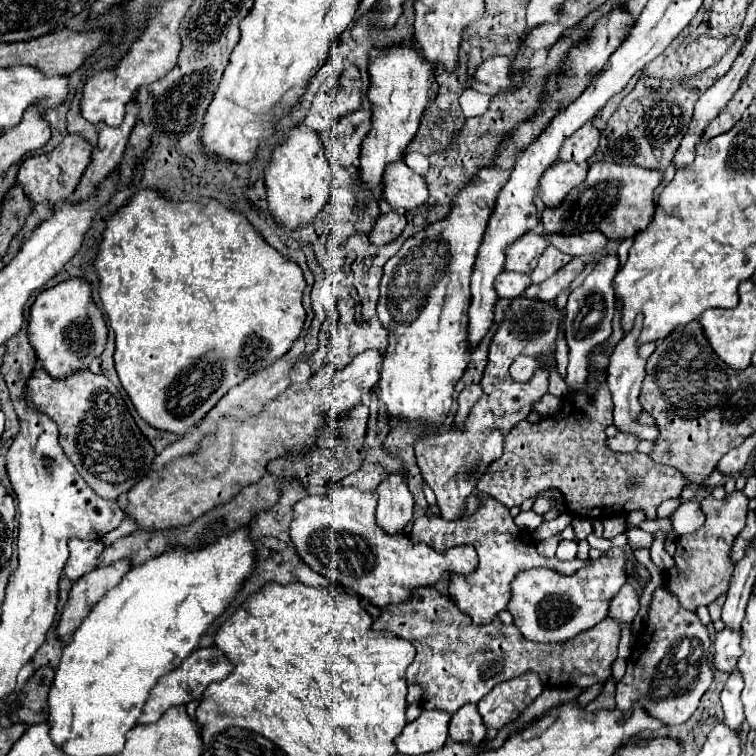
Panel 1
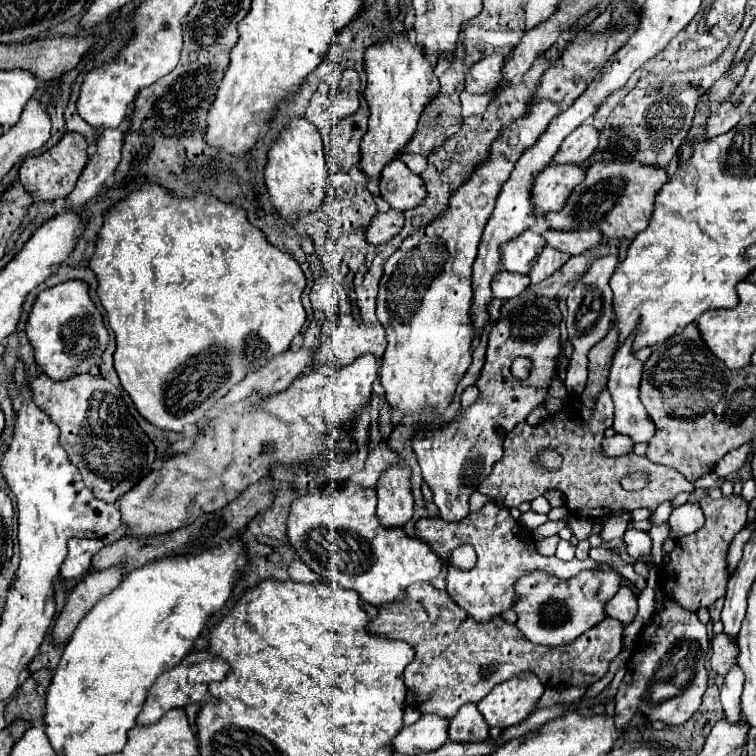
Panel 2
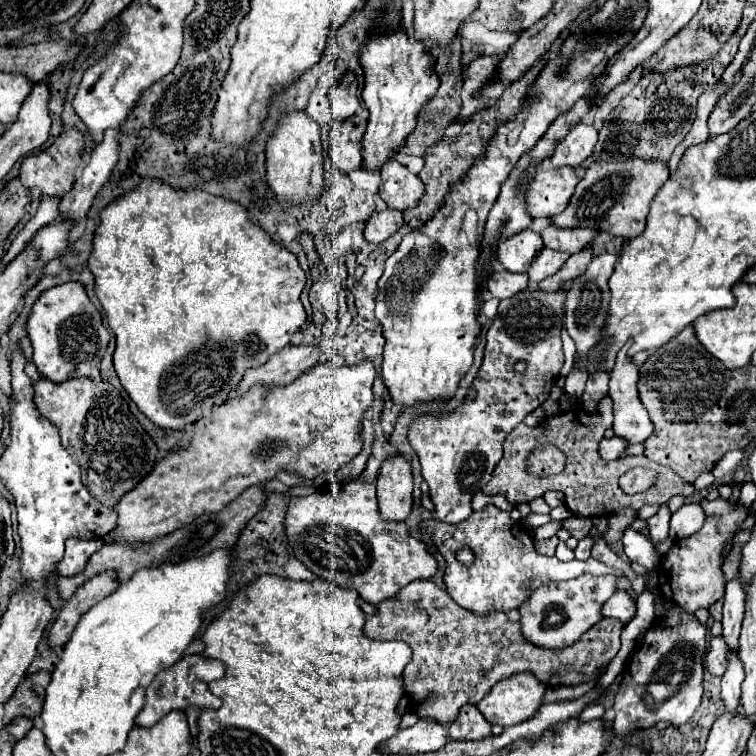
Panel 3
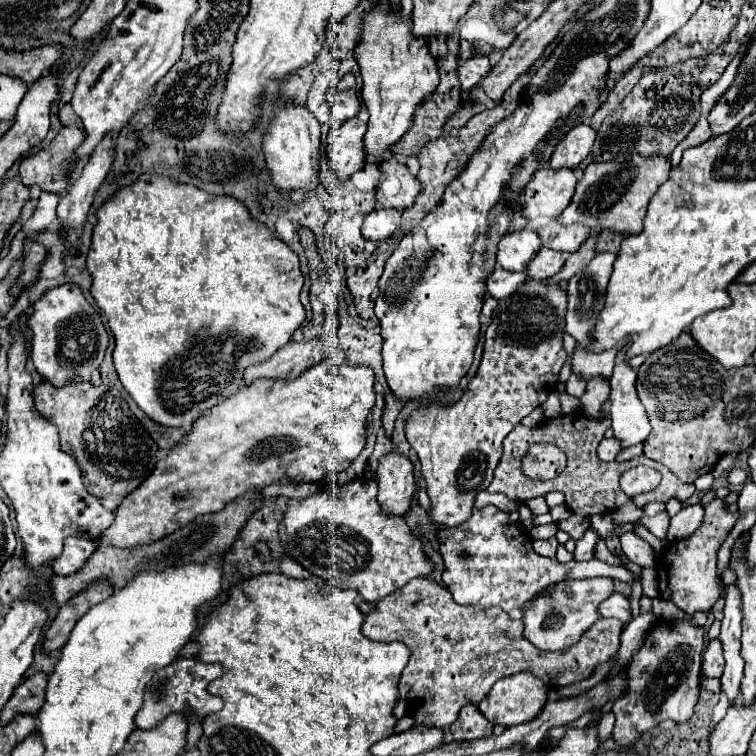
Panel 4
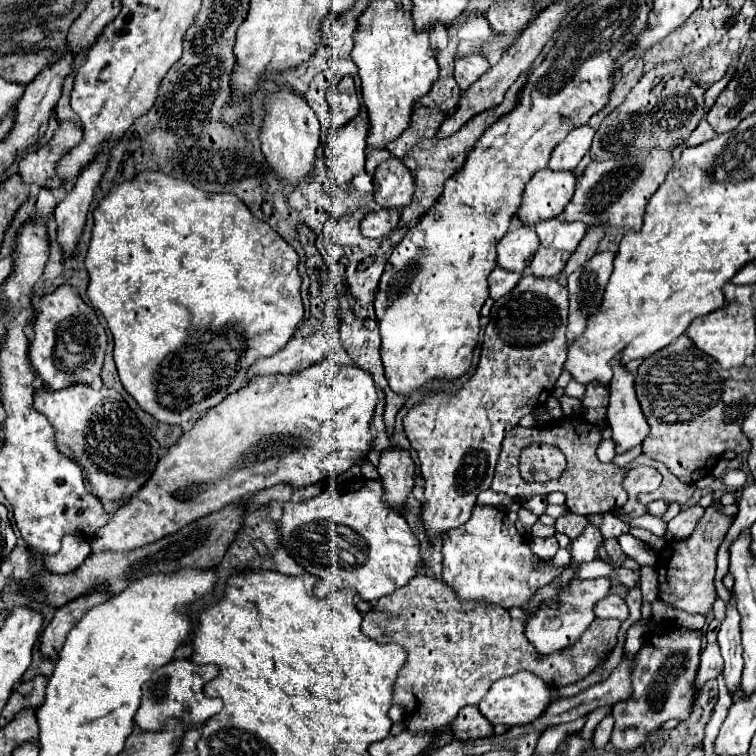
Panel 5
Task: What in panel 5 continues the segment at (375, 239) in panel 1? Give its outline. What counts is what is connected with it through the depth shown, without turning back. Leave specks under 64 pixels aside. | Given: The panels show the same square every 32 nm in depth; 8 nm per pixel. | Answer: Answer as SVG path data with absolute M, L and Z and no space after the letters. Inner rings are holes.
M396 208L372 210L362 218L360 232L366 238L386 238L392 234L392 230L398 228L398 222L400 222L400 212Z

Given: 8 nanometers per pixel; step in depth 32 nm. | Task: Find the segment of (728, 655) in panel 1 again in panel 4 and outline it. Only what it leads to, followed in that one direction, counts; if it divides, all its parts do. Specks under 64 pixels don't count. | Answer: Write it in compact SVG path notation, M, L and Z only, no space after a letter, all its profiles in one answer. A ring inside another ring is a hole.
M710 640L702 656L702 678L716 678L724 672L724 656L720 652L720 640Z

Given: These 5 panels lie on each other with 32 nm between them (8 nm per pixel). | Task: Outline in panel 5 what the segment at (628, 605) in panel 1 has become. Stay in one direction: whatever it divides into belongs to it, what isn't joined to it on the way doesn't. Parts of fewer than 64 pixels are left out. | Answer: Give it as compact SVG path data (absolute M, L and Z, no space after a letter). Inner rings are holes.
M606 596L594 606L596 618L618 618L620 622L628 618L628 606L620 596Z

